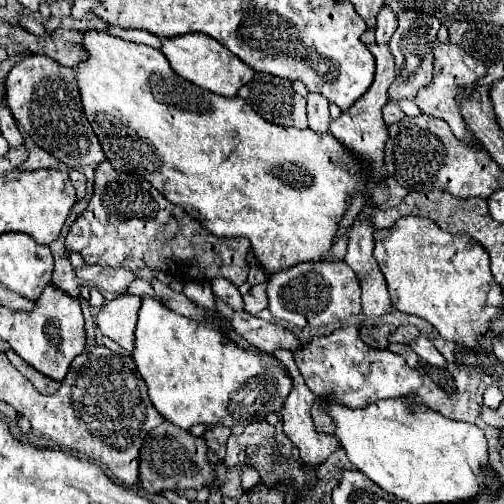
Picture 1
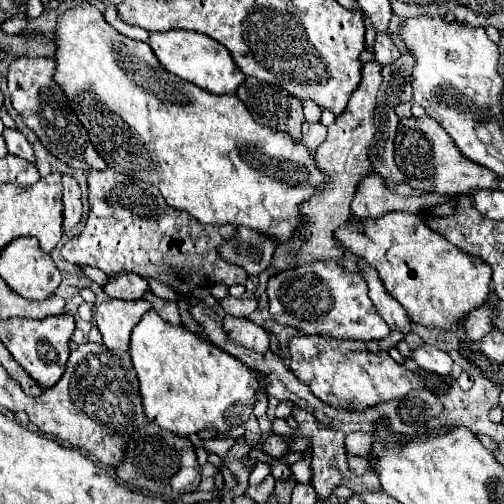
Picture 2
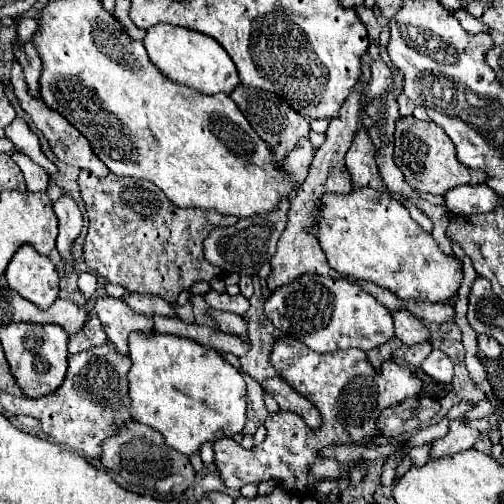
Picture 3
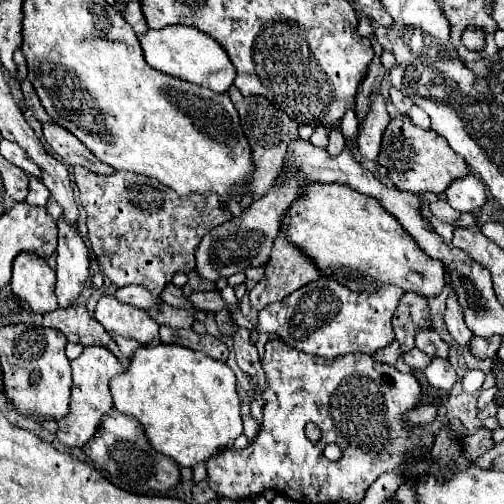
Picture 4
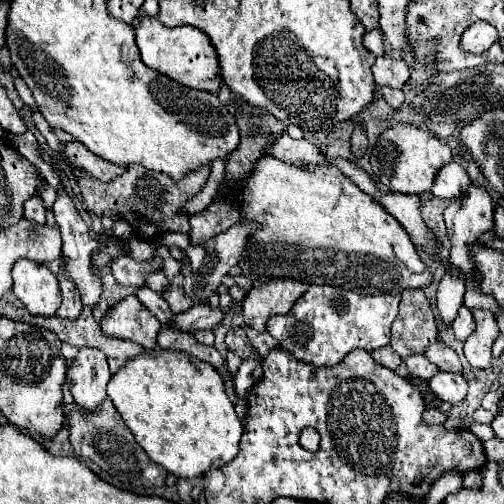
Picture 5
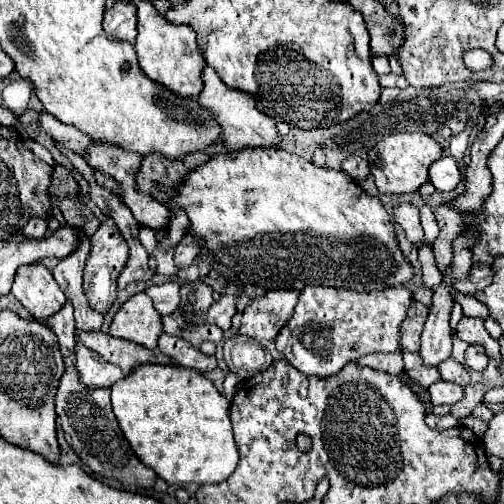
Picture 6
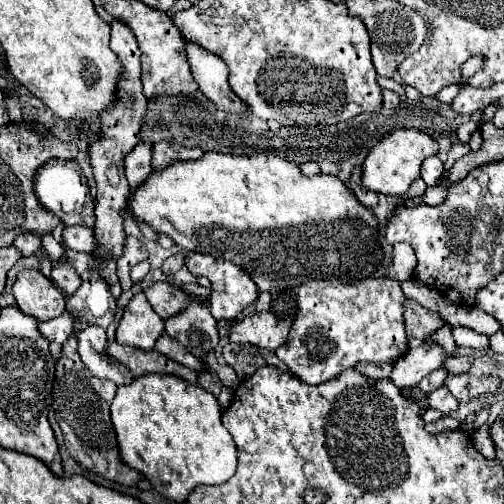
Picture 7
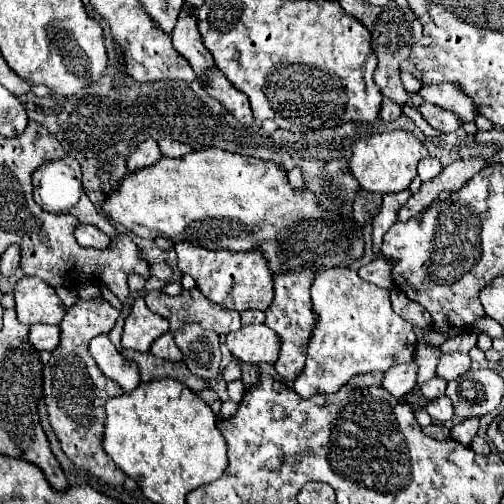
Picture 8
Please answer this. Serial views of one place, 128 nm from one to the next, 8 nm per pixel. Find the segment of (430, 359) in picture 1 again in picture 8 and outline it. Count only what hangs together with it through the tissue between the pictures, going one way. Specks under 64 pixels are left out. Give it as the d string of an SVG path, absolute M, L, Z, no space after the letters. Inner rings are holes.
M438 396L436 400L432 400L426 406L426 412L432 416L434 422L446 422L454 416L454 408L452 408L452 402L448 400L448 396Z

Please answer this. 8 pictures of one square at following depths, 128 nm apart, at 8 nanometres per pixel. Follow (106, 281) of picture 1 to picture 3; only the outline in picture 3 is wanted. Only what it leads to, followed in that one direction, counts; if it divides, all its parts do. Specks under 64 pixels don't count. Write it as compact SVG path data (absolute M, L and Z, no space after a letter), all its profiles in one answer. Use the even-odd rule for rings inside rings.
M128 292L124 296L124 302L134 312L146 312L146 314L162 314L162 316L176 316L174 310L166 300L160 300L160 296L148 296L148 294L136 294Z

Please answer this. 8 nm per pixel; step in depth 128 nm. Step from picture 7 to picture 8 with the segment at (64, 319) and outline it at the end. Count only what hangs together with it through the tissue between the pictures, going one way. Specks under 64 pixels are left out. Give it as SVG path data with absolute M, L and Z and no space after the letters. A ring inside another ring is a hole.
M34 324L30 328L28 340L36 350L52 350L56 344L60 344L60 328L54 324Z

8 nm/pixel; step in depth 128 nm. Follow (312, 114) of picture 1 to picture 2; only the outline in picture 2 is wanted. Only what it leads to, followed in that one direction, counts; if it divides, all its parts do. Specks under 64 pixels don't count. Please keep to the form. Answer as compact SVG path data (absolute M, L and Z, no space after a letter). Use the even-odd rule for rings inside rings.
M304 120L304 124L302 124L302 140L312 152L324 142L324 136L326 136L326 126L320 120L318 122L306 122Z

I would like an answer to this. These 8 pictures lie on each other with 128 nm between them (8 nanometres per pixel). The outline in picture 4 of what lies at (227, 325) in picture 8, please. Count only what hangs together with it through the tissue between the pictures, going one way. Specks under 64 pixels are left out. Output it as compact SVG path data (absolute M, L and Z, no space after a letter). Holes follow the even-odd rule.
M210 290L210 292L192 292L190 302L192 302L196 308L200 308L200 310L212 310L212 312L228 310L228 312L234 312L234 308L228 306L228 304L224 302L224 298L220 296L218 290Z

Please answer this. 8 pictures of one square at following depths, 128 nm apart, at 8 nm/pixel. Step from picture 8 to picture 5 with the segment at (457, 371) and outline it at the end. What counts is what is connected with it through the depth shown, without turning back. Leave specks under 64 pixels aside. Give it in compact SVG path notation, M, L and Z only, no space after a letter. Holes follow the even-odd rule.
M472 310L472 314L474 314L474 320L476 320L476 330L464 342L464 354L466 354L466 360L470 362L470 366L488 368L490 360L492 360L490 348L492 348L492 344L498 338L500 332L498 332L496 320L490 312Z

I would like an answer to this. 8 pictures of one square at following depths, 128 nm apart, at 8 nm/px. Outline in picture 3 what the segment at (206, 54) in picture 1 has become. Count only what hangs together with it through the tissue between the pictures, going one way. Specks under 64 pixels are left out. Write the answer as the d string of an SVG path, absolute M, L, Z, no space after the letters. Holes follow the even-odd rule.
M160 24L152 26L146 30L144 46L148 50L150 60L174 82L180 82L184 86L190 86L198 92L204 94L230 94L238 84L238 70L228 56L228 52L210 36L196 32L196 30L186 30L180 26L170 26L170 24Z

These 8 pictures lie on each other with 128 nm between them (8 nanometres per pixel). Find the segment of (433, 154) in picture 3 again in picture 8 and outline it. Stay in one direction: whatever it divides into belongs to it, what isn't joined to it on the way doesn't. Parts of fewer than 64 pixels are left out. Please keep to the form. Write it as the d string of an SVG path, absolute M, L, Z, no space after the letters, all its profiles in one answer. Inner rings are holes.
M390 130L382 134L372 134L368 138L362 138L352 148L350 158L350 170L358 184L368 192L402 192L408 188L408 184L416 178L416 166L420 158L426 158L428 150L426 146L406 130Z

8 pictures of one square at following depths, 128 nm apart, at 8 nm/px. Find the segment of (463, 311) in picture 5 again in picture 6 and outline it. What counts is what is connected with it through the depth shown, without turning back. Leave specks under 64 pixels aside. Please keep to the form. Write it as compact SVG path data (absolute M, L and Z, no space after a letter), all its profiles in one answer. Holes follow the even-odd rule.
M462 316L460 322L458 322L458 326L456 326L456 336L458 336L460 340L468 342L468 344L474 344L474 342L476 342L476 344L482 344L482 346L486 348L486 352L488 352L490 358L500 360L500 352L498 352L500 346L498 346L496 340L490 338L490 334L488 334L488 330L484 328L484 322L482 322L482 320Z

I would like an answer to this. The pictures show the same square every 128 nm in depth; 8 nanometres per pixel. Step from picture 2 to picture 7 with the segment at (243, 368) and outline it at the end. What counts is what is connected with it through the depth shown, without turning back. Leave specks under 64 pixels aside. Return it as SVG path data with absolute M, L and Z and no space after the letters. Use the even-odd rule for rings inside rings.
M140 376L128 386L118 386L118 392L110 404L110 412L122 460L130 468L142 472L146 480L150 480L152 486L166 498L182 502L192 492L192 488L200 484L224 484L236 472L236 446L230 432L220 422L222 406L216 396L204 390L200 384L188 384L178 376Z

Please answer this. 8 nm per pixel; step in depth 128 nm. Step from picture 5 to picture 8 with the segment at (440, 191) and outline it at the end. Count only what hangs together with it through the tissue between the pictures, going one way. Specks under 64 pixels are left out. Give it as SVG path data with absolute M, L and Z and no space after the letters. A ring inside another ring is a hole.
M428 156L428 158L420 160L420 164L418 164L418 176L422 178L422 182L432 180L434 176L438 176L438 174L440 174L440 170L442 170L440 160L438 160L438 158L432 158L432 156Z

